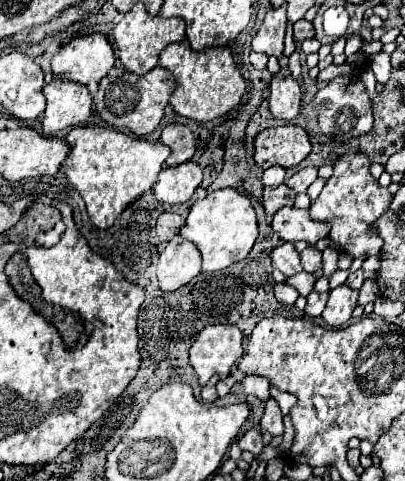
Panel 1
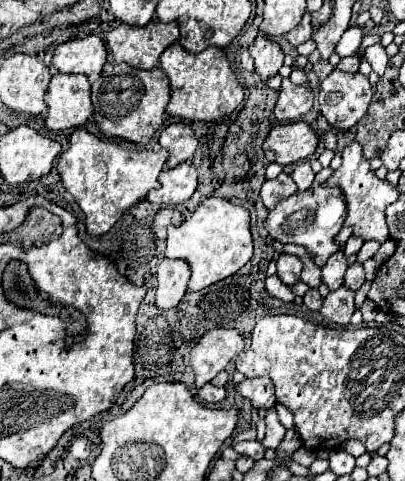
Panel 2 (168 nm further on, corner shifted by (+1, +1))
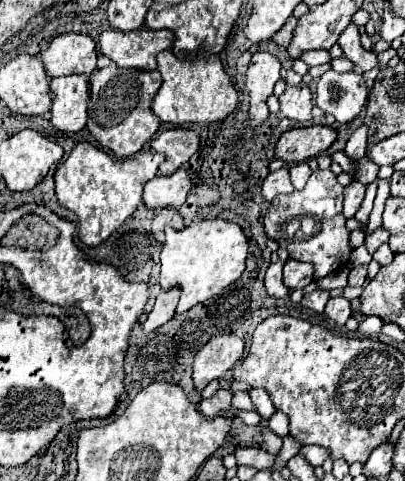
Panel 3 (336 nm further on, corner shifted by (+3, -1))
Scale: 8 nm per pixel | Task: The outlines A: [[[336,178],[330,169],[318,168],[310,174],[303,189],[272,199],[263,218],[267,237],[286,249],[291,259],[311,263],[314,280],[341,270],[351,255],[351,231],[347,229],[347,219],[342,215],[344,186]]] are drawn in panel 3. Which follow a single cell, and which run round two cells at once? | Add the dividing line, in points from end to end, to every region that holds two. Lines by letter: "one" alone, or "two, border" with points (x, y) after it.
A: one

